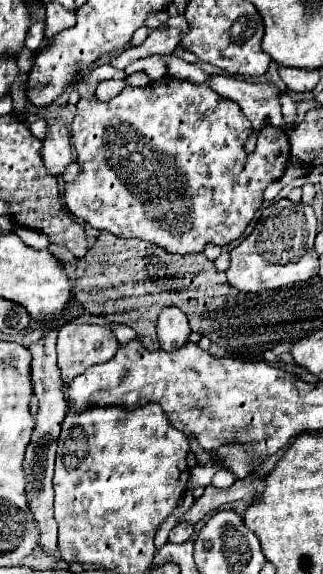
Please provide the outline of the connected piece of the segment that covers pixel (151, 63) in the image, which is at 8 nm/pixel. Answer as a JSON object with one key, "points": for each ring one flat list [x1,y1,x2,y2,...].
{"points":[[153,55,148,58,136,60,133,64,129,64,125,68,127,75,138,71,144,71,152,82,160,80,168,74,166,64,160,55]]}

